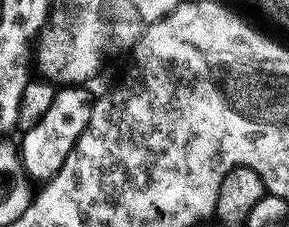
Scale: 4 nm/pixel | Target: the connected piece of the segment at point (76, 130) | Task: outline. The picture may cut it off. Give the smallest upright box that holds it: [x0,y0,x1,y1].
[20,84,94,182]

